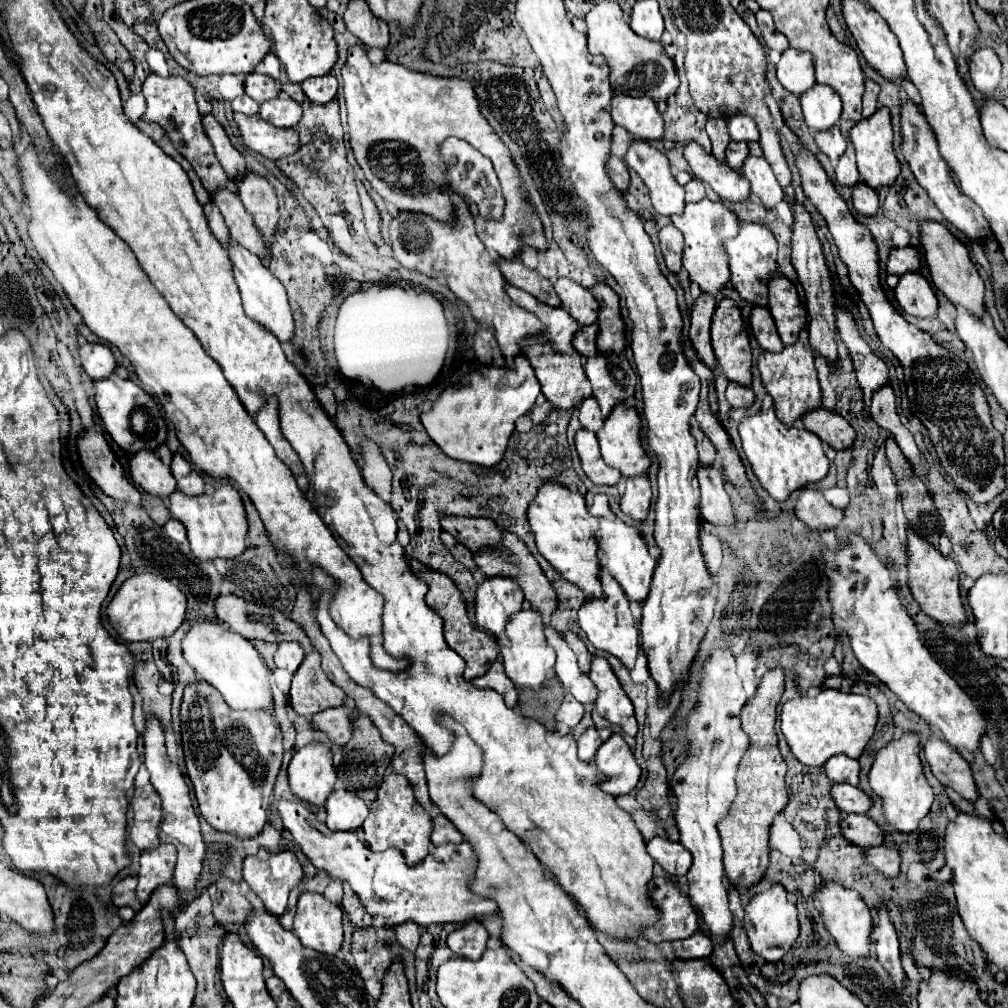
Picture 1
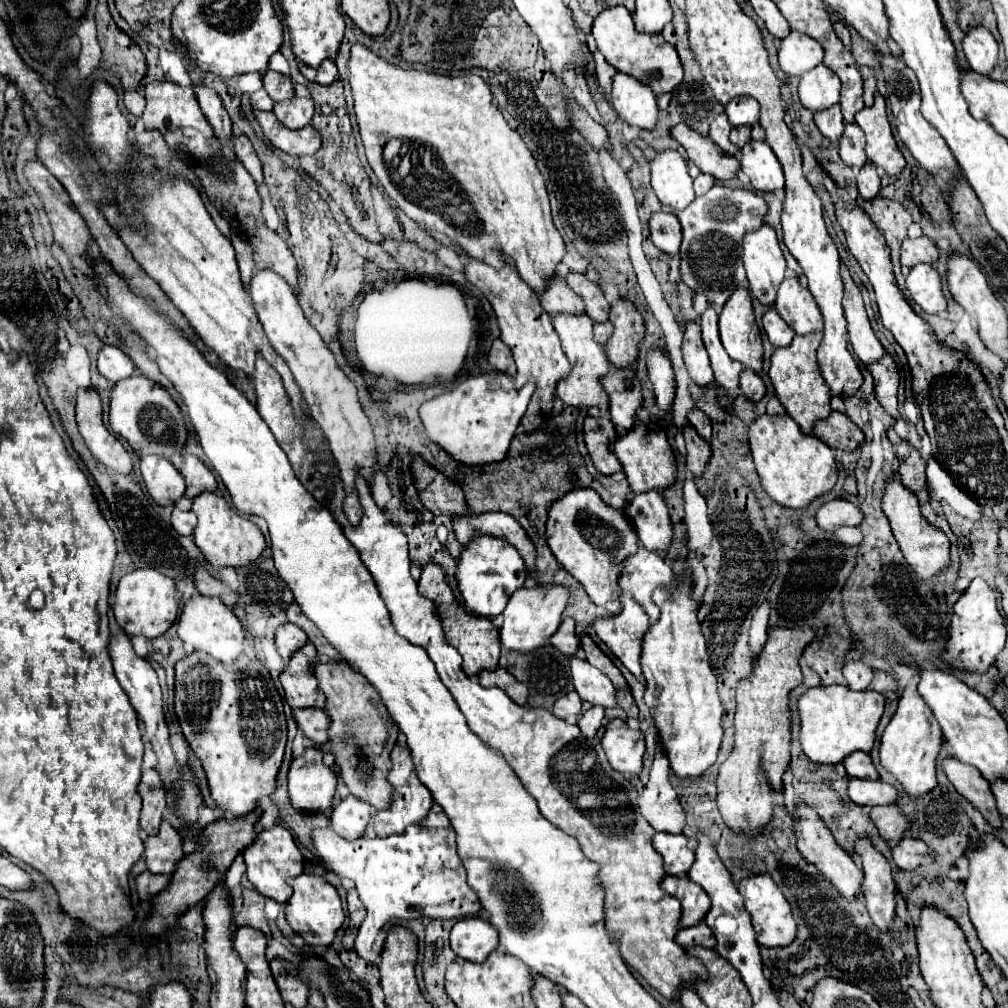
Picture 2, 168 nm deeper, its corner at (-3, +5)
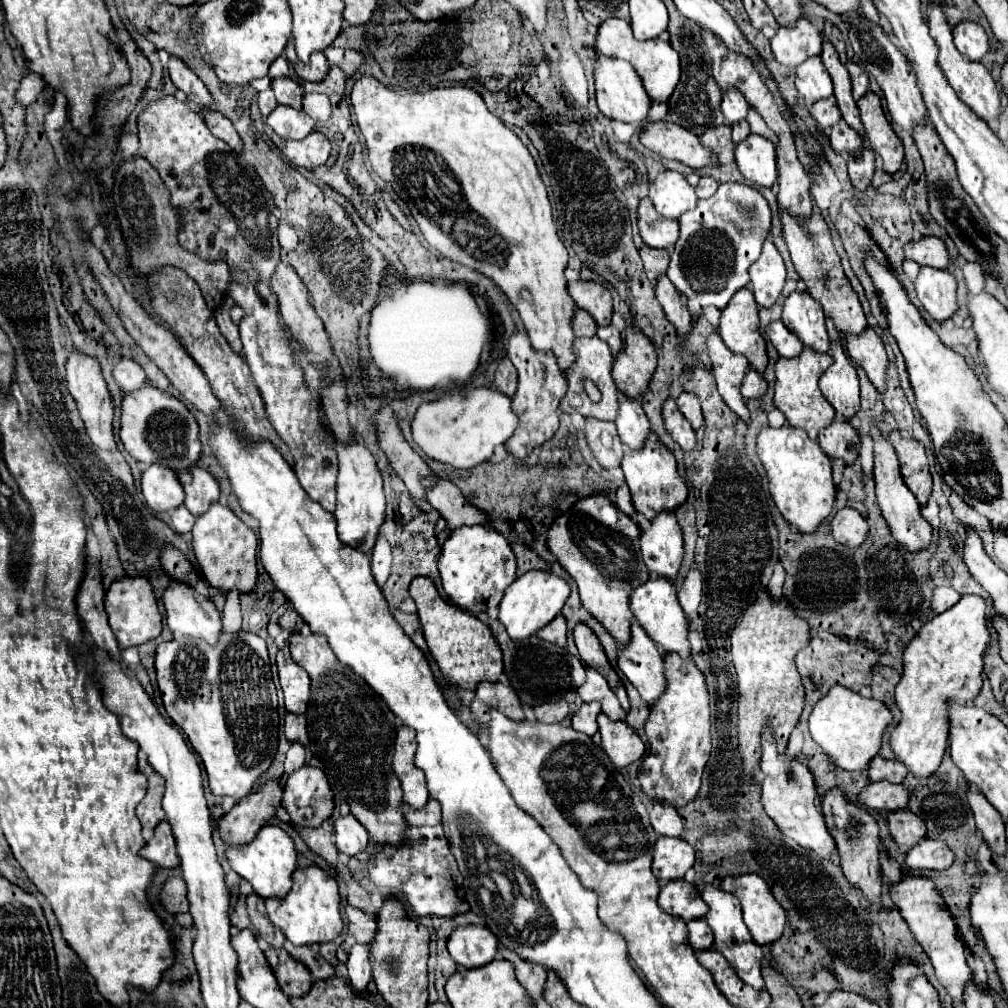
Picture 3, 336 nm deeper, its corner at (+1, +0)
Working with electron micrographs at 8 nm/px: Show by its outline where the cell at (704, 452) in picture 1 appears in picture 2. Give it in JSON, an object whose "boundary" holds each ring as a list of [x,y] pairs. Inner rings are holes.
{"boundary":[[[691,409],[689,415],[687,415],[687,419],[689,419],[689,423],[697,429],[697,433],[699,433],[703,439],[709,439],[709,437],[711,437],[711,421],[709,421],[709,417],[707,417],[703,411]]]}

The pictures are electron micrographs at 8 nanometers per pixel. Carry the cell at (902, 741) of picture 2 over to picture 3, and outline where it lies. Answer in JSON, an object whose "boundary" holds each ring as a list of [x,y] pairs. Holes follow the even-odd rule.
{"boundary":[[[967,594],[963,596],[953,608],[949,608],[943,614],[937,614],[933,620],[929,620],[915,640],[909,642],[909,648],[905,648],[903,654],[903,676],[895,688],[895,704],[901,710],[901,720],[891,732],[889,746],[895,754],[895,760],[901,762],[915,778],[927,780],[937,772],[941,758],[947,748],[947,736],[949,736],[949,722],[945,720],[945,700],[953,698],[961,704],[973,702],[973,698],[979,694],[981,684],[983,684],[983,656],[985,650],[991,642],[991,632],[987,628],[987,618],[985,618],[987,604],[981,596]]]}

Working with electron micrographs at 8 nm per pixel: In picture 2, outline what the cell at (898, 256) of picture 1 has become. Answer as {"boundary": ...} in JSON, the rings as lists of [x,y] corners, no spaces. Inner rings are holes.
{"boundary":[[[929,237],[905,239],[901,245],[901,265],[913,267],[919,263],[935,263],[939,259],[939,249]]]}

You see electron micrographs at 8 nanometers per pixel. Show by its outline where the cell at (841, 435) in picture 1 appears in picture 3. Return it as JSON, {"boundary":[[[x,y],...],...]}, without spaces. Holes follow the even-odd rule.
{"boundary":[[[837,416],[827,428],[823,428],[817,436],[817,442],[829,458],[839,458],[845,464],[855,462],[861,448],[859,434],[843,416]]]}

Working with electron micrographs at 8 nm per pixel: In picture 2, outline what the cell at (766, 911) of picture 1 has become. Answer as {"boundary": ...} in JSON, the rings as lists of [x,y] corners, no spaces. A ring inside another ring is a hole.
{"boundary":[[[753,875],[753,877],[743,879],[739,883],[739,889],[745,897],[745,909],[751,915],[759,945],[763,945],[763,947],[785,947],[785,945],[789,945],[795,939],[797,923],[793,919],[791,905],[783,897],[783,893],[775,885],[775,881],[769,875]]]}

